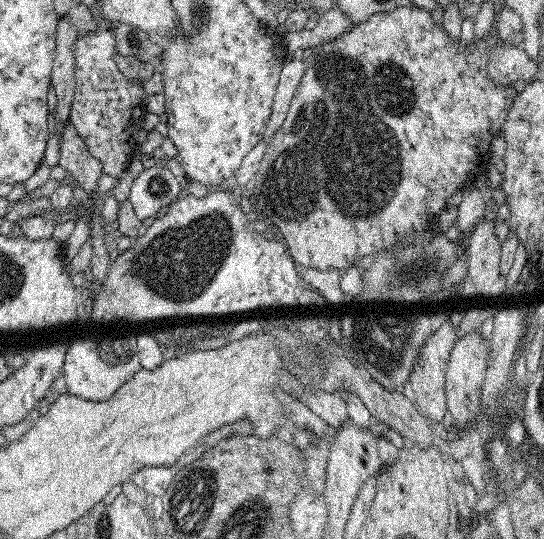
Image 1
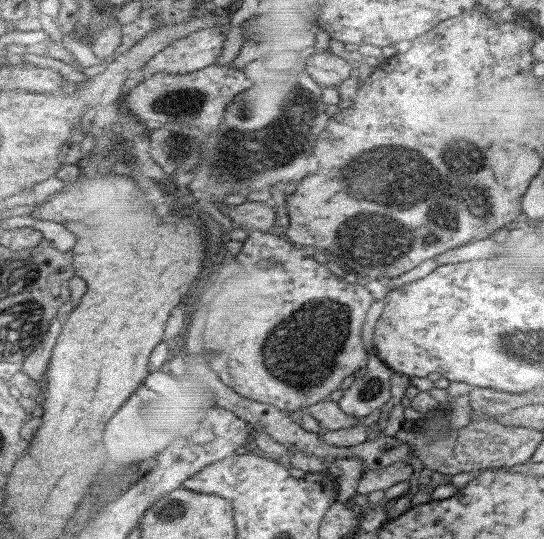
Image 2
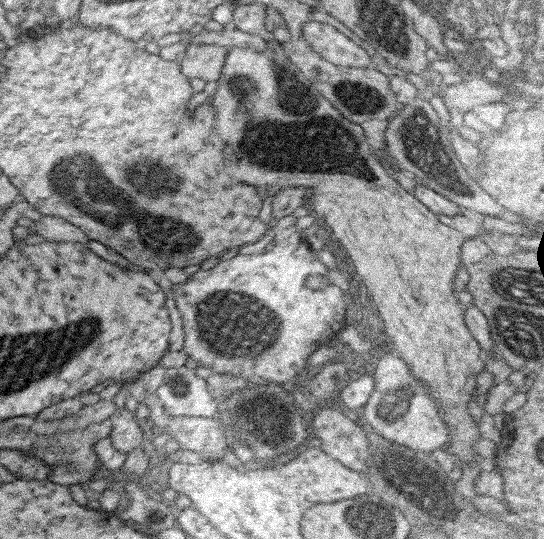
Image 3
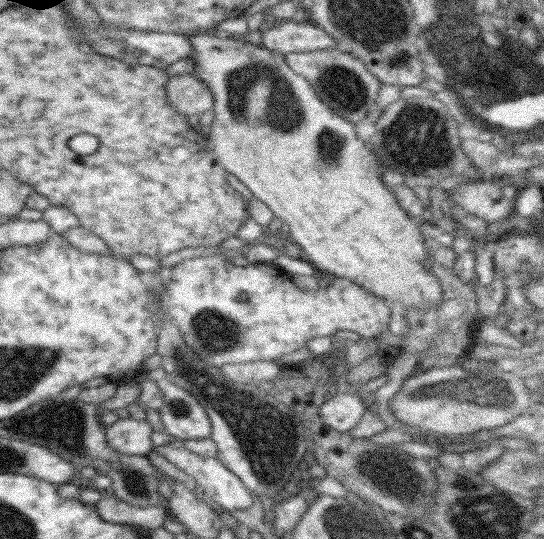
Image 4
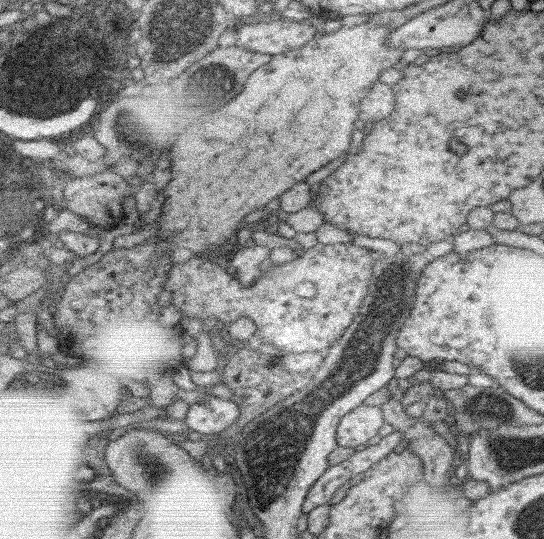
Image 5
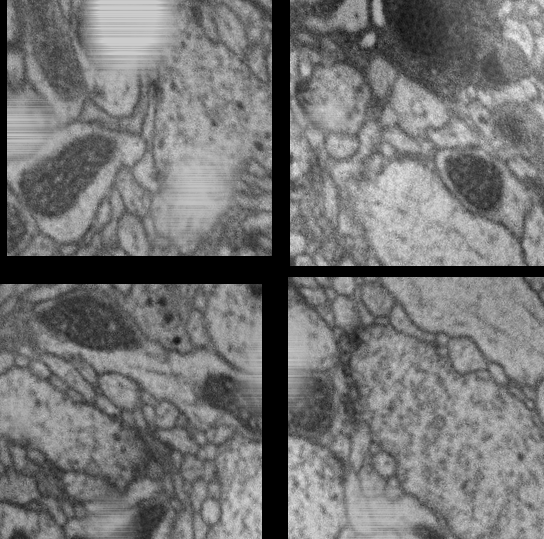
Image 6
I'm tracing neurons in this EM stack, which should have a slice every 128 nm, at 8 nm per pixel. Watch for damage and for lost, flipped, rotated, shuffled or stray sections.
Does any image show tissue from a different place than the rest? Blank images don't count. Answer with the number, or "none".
none

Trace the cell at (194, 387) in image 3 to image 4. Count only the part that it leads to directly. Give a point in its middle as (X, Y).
(182, 417)

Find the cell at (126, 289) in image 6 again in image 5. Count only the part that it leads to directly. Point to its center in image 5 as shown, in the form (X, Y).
(212, 416)

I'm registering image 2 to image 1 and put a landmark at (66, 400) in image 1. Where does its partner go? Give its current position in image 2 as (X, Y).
(110, 475)

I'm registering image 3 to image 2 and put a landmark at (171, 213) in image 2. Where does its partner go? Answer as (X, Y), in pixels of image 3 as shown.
(379, 198)

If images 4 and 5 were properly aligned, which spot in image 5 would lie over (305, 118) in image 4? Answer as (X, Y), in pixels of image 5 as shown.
(239, 115)

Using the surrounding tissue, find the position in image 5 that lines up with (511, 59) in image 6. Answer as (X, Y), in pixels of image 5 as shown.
(114, 6)

